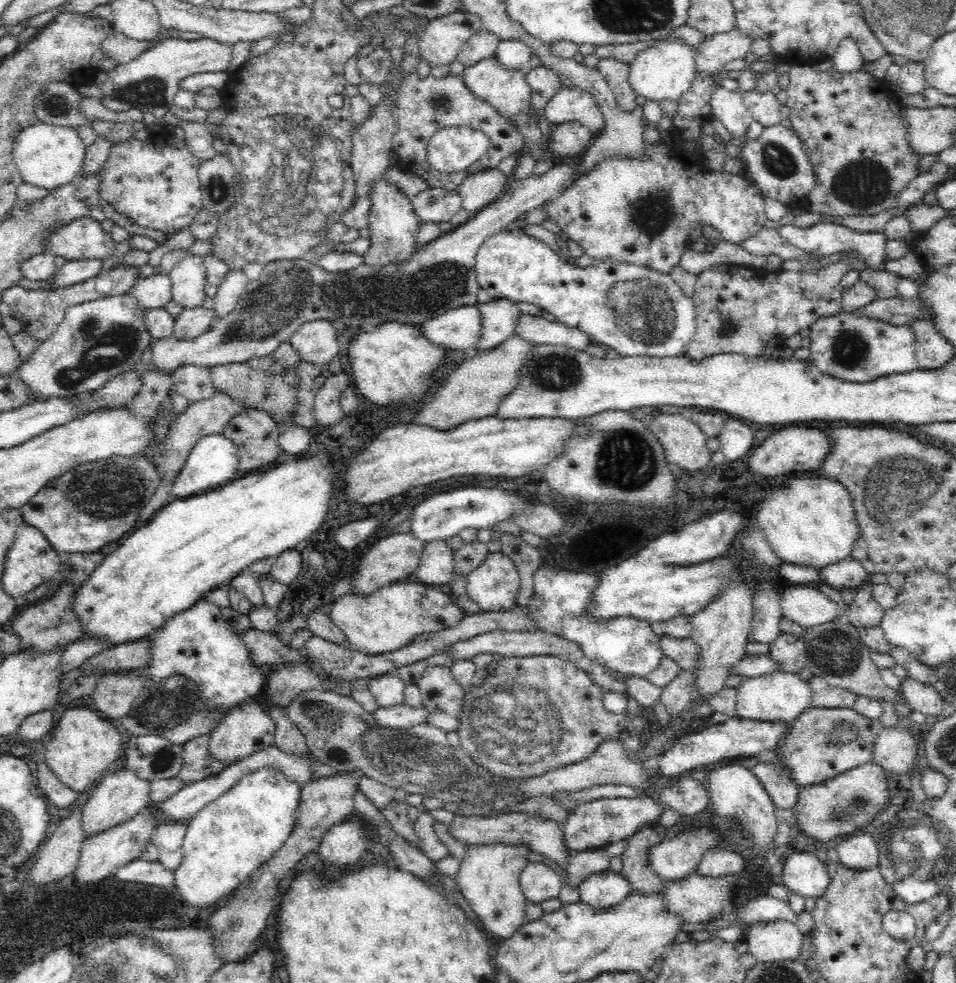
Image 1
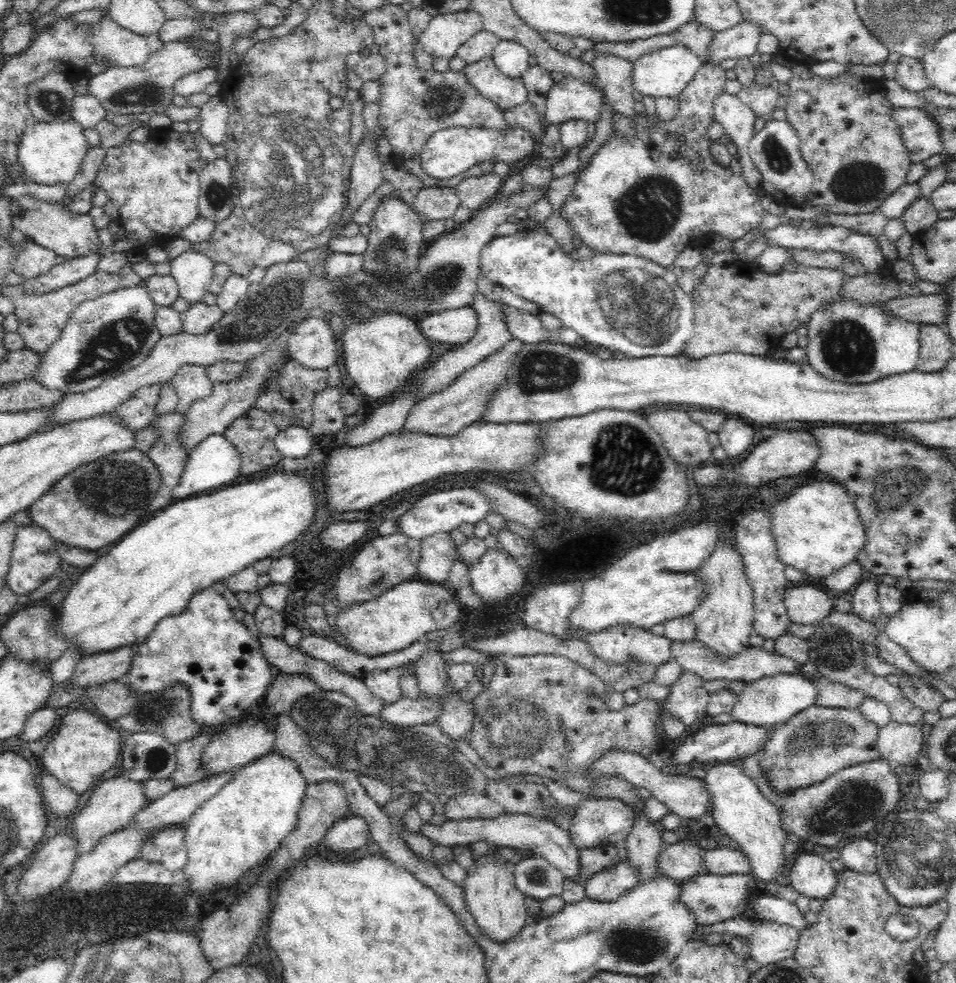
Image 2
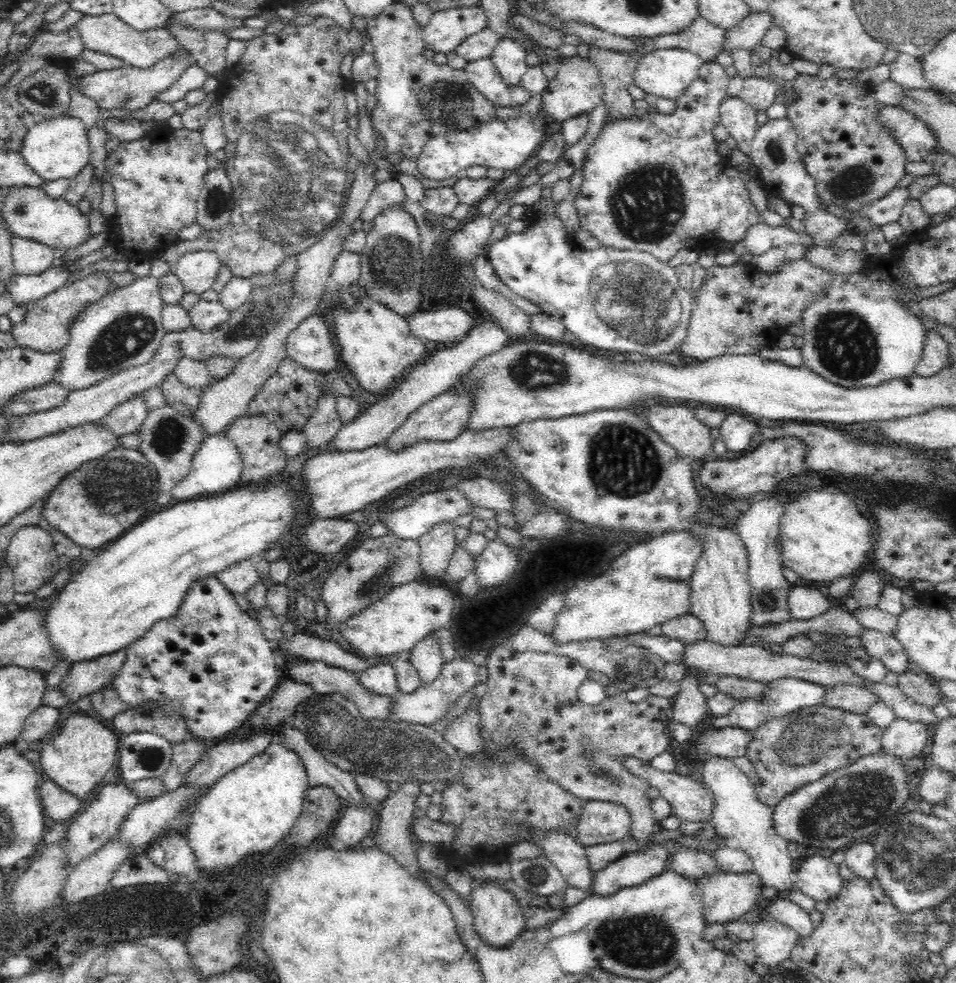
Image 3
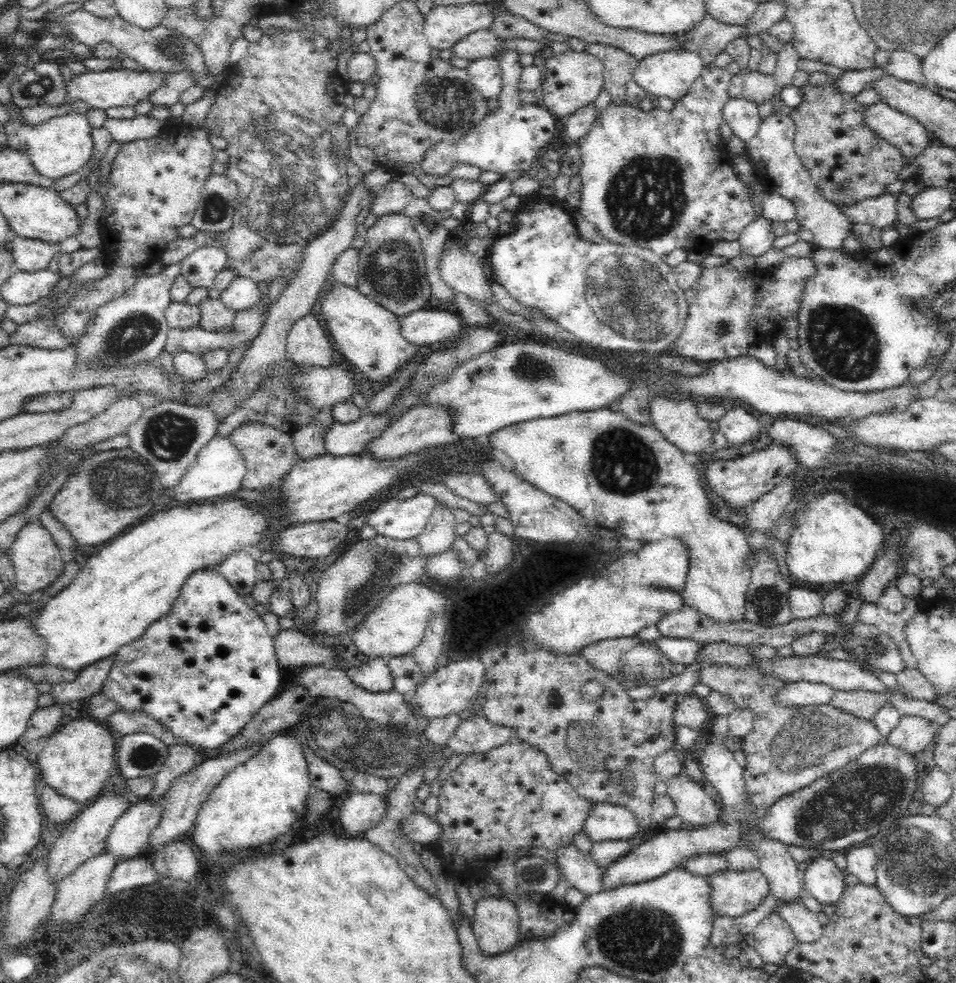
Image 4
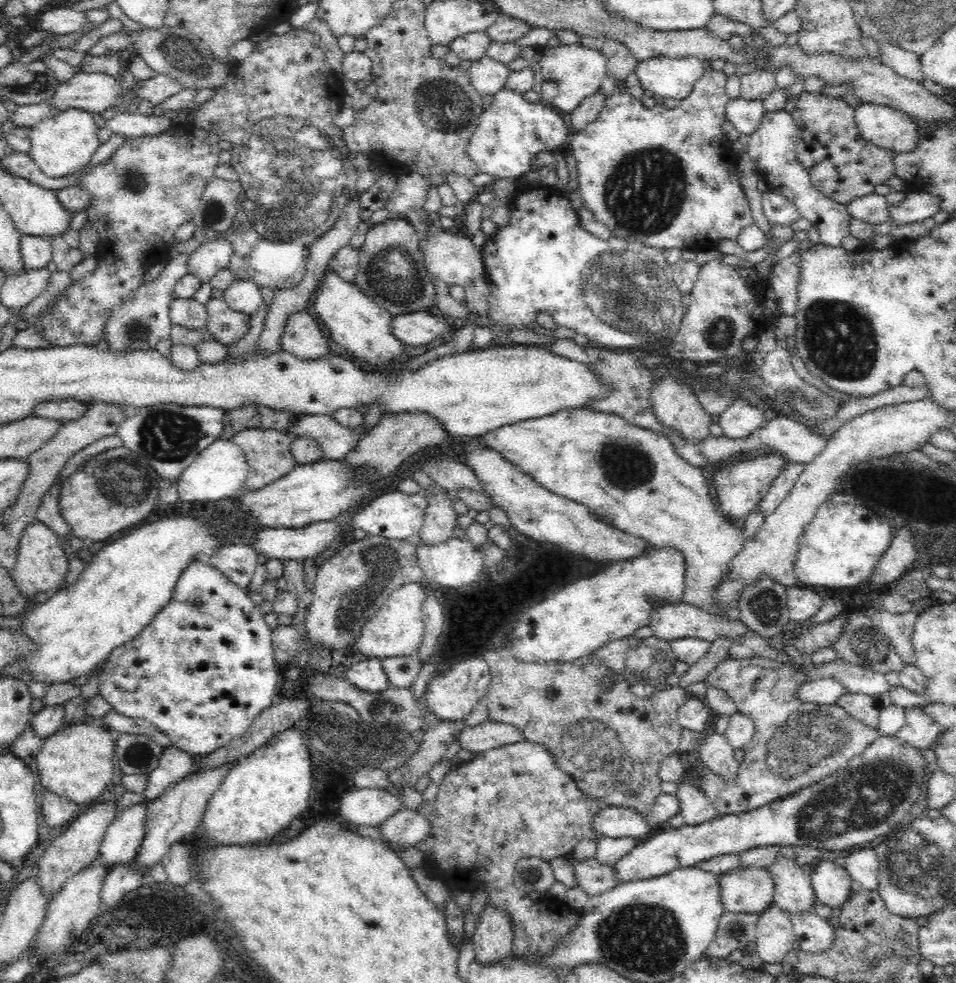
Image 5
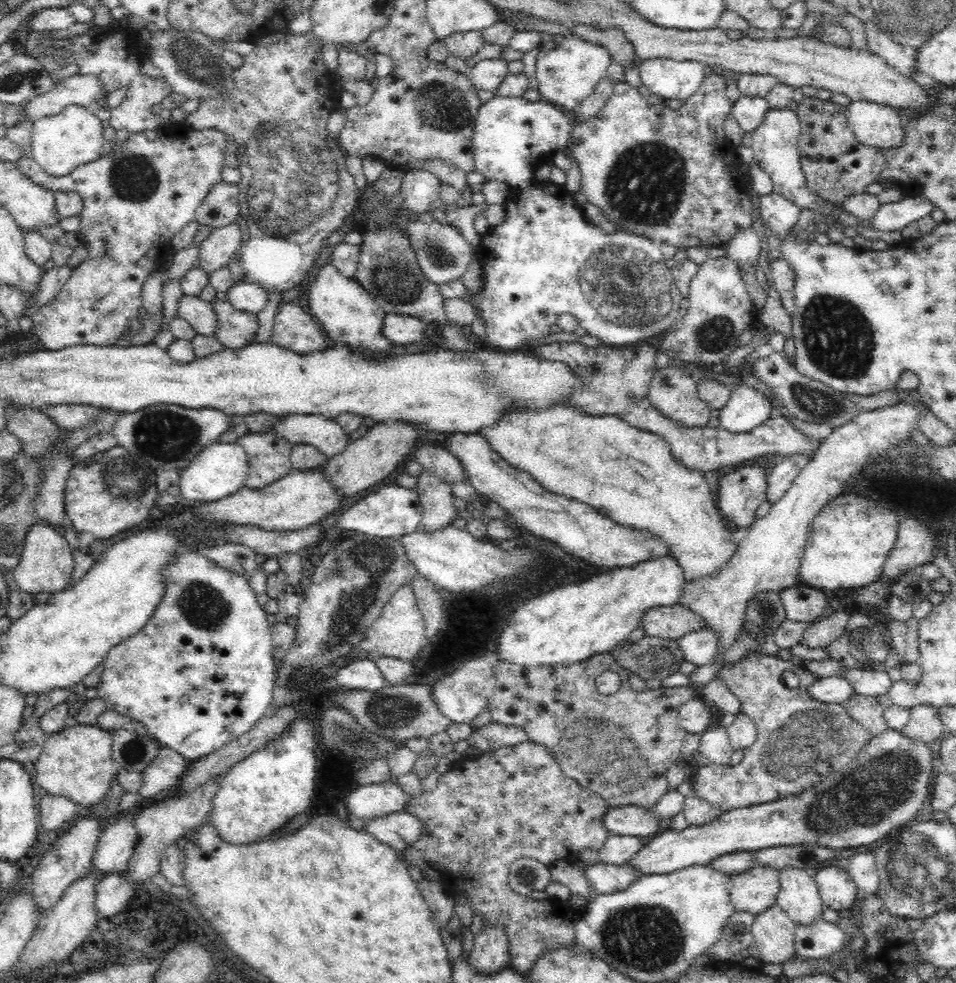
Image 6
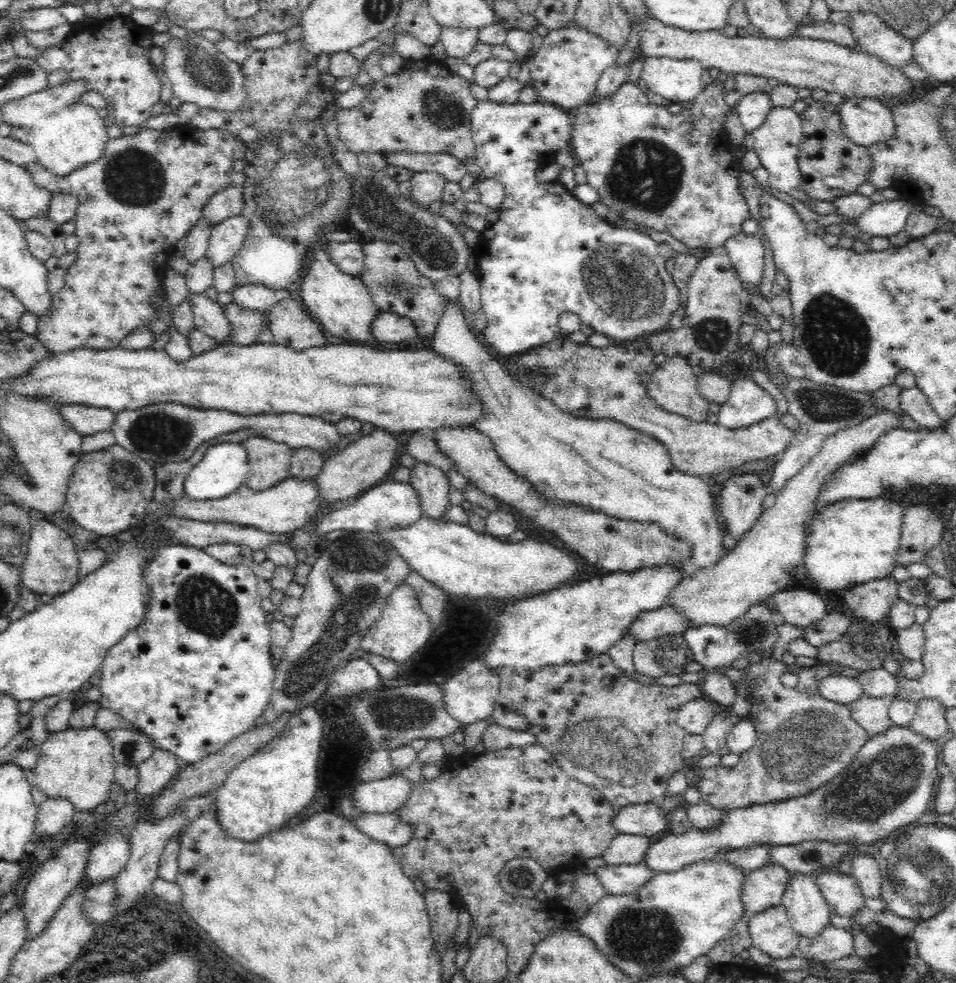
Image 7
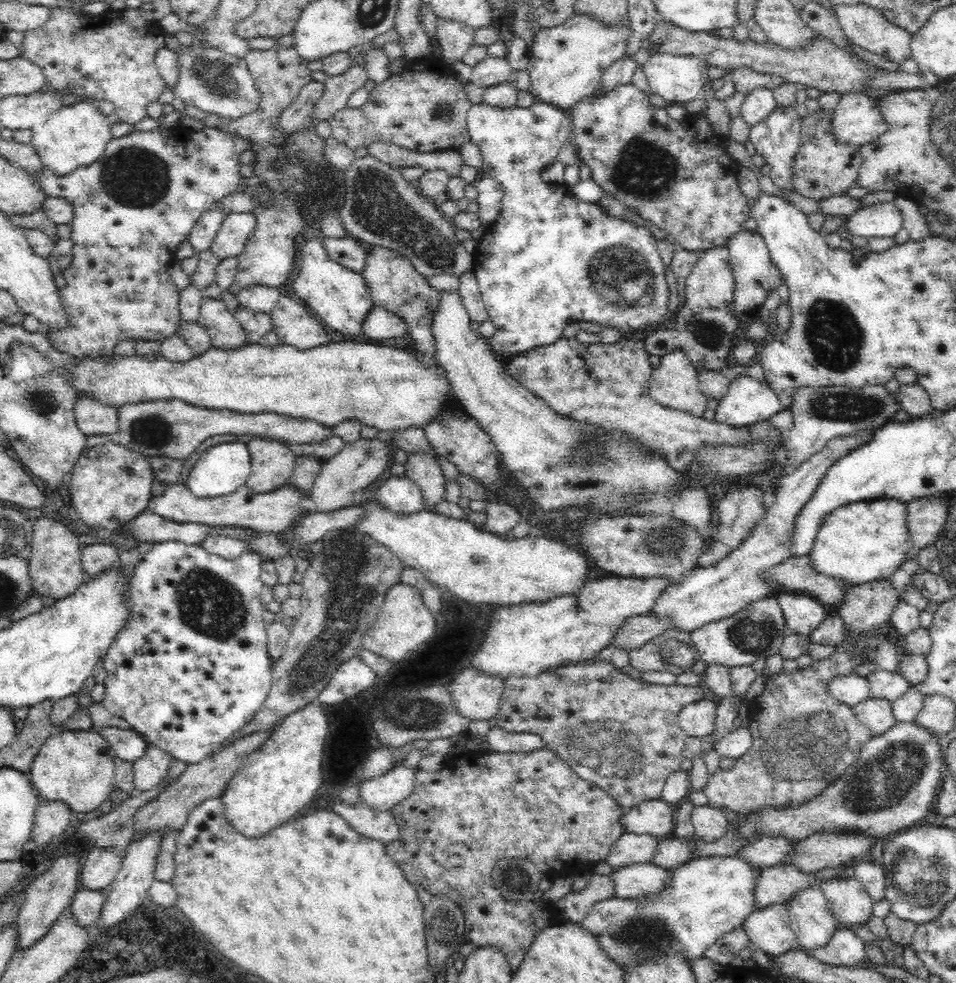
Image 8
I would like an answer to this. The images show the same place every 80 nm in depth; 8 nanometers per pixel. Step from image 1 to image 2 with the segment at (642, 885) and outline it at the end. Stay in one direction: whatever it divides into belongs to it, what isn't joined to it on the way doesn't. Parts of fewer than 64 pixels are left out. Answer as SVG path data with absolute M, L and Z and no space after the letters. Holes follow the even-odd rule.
M497 654L496 666L493 677L488 686L470 700L472 705L471 730L465 735L465 741L475 750L488 768L494 768L502 775L526 774L535 775L538 778L546 778L557 782L567 789L576 792L590 792L596 799L619 798L628 805L635 807L636 823L639 827L633 828L624 841L626 858L632 866L640 871L640 882L647 883L660 874L656 868L656 858L660 852L662 842L662 830L657 824L650 822L646 815L641 814L640 804L642 800L632 791L632 785L626 782L620 775L598 775L594 779L588 778L588 768L594 761L600 760L606 752L656 752L656 746L660 742L658 736L658 712L660 704L651 699L639 699L638 704L626 705L620 712L610 712L604 706L607 688L601 679L585 667L569 658L545 654L522 655L517 657L511 654Z

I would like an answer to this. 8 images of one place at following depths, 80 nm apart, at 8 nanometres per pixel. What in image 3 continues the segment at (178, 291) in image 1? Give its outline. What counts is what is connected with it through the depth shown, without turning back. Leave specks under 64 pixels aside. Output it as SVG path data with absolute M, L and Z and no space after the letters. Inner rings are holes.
M188 252L176 260L171 272L182 283L184 292L199 296L214 284L221 265L216 254Z

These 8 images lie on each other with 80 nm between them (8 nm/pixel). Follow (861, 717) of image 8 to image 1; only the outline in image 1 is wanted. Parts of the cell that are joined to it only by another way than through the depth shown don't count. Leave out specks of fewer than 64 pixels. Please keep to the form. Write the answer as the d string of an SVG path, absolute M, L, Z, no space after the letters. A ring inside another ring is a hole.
M812 676L807 682L812 689L810 707L852 707L856 700L856 693L830 686L819 676Z

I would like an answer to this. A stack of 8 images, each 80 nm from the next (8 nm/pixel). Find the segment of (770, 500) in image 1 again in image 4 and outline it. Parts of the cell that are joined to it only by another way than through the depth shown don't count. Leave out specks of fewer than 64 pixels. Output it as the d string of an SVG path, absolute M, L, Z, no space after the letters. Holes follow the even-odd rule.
M841 492L820 494L796 516L797 525L786 542L786 564L791 574L804 583L841 586L856 583L883 552L882 528Z

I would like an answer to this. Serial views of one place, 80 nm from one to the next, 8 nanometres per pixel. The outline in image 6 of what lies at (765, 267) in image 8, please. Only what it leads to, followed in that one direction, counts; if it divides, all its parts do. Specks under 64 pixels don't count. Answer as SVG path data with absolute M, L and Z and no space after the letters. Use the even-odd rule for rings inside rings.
M750 226L731 238L724 245L728 257L735 261L740 269L752 271L752 264L757 264L761 249L761 238L759 232Z

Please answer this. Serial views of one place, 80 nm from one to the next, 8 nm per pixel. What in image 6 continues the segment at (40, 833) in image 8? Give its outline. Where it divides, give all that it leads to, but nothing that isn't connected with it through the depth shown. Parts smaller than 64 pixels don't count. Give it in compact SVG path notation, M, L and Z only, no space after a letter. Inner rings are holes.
M46 793L40 800L40 819L44 830L56 830L73 819L76 803L64 796Z

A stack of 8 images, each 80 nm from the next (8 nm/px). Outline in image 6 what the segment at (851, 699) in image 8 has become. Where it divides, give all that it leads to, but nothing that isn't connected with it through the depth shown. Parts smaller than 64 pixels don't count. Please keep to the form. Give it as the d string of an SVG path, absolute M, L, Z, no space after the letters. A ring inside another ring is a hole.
M838 675L818 677L808 688L806 693L813 699L828 704L841 704L854 695L853 686L846 681L845 678L840 678Z

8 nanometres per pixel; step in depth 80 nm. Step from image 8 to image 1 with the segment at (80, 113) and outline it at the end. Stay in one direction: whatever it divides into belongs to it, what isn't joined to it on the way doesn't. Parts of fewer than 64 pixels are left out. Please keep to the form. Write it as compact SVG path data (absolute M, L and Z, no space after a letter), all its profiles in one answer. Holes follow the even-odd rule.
M36 123L26 127L15 138L12 158L21 174L21 182L53 190L74 180L83 167L87 146L82 142L76 127Z

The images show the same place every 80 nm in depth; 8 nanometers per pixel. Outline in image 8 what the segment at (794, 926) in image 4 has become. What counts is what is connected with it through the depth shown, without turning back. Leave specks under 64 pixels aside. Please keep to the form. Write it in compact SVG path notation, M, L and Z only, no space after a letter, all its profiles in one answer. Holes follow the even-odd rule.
M838 927L825 946L803 951L811 958L831 966L856 967L860 960L868 961L864 946L855 932Z

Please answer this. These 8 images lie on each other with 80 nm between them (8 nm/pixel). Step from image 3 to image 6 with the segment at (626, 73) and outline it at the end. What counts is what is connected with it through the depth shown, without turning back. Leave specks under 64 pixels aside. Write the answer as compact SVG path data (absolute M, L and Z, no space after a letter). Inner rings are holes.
M574 23L571 29L580 40L606 49L610 53L611 64L618 63L622 71L635 66L636 53L630 42L622 35L620 28L596 28L593 24Z

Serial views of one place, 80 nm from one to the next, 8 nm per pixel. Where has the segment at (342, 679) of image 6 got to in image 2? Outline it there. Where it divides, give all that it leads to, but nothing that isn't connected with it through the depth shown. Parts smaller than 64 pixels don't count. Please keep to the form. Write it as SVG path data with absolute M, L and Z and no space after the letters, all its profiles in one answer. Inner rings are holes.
M401 669L373 670L365 674L363 681L375 697L381 699L384 704L389 705L398 702L403 697L401 676Z

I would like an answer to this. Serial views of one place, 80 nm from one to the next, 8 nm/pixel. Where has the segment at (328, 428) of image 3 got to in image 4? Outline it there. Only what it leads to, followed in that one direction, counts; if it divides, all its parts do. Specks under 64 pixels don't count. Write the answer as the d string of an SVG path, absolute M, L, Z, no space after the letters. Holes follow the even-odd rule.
M330 406L317 411L309 423L301 425L296 432L290 434L294 449L302 460L327 454L325 450L327 428L336 422L332 410L333 407Z

